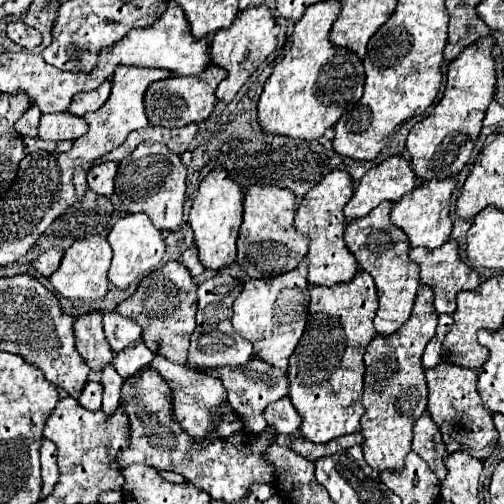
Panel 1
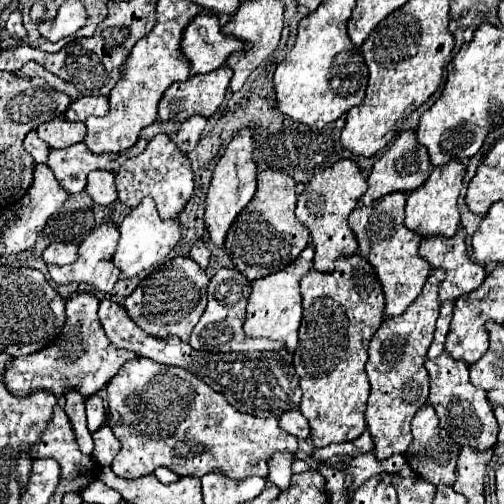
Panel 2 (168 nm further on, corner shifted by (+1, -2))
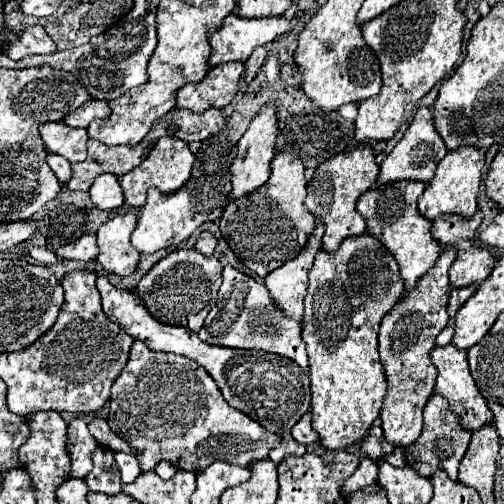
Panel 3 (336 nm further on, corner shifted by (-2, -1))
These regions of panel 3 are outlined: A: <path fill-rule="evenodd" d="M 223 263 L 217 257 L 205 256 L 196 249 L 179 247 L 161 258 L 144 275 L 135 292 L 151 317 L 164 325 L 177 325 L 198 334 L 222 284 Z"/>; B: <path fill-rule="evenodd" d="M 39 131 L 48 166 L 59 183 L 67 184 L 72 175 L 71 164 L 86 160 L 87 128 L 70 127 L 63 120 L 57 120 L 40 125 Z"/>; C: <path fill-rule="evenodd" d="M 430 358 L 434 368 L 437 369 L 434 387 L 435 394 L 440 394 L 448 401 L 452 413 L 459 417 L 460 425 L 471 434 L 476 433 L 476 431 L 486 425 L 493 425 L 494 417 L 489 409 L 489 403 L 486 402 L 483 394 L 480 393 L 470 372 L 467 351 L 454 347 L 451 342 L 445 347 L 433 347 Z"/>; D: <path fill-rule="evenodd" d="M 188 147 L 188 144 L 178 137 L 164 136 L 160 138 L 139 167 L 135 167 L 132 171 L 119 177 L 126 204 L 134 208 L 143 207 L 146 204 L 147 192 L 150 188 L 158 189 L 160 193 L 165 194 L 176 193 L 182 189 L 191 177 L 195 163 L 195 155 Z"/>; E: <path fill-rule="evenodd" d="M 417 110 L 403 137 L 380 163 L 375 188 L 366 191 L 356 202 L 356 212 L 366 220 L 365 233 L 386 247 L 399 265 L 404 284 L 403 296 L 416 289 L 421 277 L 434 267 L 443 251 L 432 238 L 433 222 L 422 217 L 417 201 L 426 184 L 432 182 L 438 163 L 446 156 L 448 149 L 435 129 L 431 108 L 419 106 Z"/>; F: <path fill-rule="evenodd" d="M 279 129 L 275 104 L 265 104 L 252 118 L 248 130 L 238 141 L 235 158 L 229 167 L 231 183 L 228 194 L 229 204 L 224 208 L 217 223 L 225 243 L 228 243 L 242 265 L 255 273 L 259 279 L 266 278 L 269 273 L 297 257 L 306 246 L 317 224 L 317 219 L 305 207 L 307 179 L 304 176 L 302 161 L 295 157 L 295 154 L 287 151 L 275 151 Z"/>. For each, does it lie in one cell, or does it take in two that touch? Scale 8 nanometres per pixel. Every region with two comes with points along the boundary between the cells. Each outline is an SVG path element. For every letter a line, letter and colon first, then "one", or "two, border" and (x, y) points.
A: one
B: two, border (46, 151), (50, 150), (64, 156), (71, 163)
C: one
D: one
E: two, border (425, 184), (419, 180), (395, 180), (376, 186)
F: two, border (277, 152), (270, 162), (269, 177), (259, 187), (229, 202)

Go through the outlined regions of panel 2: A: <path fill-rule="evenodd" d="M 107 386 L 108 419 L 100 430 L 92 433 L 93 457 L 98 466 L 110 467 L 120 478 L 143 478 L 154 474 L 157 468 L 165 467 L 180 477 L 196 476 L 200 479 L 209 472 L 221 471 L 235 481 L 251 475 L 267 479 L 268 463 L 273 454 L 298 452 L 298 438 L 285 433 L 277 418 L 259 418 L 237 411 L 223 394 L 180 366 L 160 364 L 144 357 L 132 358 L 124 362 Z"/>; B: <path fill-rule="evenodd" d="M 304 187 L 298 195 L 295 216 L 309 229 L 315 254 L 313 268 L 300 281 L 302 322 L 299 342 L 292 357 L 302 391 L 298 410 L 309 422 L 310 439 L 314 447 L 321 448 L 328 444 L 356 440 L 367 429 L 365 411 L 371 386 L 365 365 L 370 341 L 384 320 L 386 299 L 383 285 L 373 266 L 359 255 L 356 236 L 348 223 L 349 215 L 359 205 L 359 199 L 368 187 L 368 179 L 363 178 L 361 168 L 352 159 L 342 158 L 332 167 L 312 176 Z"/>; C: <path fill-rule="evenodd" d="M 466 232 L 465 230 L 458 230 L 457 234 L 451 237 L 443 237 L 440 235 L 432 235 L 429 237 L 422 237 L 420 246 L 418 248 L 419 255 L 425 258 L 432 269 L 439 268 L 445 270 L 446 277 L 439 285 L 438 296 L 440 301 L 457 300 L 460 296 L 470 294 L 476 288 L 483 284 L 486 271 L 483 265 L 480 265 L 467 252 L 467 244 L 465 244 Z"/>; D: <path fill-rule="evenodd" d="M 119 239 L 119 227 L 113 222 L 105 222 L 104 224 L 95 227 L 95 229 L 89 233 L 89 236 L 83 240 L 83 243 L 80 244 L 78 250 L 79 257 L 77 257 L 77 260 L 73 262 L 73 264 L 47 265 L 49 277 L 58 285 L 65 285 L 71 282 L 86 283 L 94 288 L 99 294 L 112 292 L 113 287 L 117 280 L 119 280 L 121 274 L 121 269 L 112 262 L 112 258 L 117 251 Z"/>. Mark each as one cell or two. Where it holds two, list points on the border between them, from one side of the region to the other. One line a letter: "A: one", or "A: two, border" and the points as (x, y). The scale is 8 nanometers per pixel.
A: two, border (107, 422), (112, 434), (120, 444), (120, 449), (110, 463), (110, 466)
B: two, border (357, 252), (342, 254), (333, 263), (330, 271), (312, 268)
C: one
D: one

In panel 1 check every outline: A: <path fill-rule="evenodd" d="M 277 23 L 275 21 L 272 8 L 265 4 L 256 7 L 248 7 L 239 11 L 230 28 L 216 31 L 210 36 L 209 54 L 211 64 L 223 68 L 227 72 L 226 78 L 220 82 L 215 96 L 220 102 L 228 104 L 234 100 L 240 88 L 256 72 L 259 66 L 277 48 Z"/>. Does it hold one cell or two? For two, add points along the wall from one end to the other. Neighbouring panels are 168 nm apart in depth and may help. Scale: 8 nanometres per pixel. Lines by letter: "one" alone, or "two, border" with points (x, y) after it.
A: one

